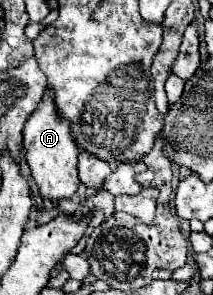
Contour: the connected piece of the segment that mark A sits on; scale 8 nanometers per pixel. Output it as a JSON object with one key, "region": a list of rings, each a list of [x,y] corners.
{"region":[[[46,89],[46,95],[42,103],[36,107],[36,111],[28,117],[24,125],[24,147],[26,147],[26,159],[28,167],[32,171],[32,177],[36,185],[40,187],[40,195],[48,201],[58,201],[62,197],[70,197],[76,193],[80,179],[76,171],[76,157],[80,149],[76,147],[76,141],[72,139],[70,127],[66,119],[60,119],[56,111],[56,103],[52,101],[52,91]]]}

